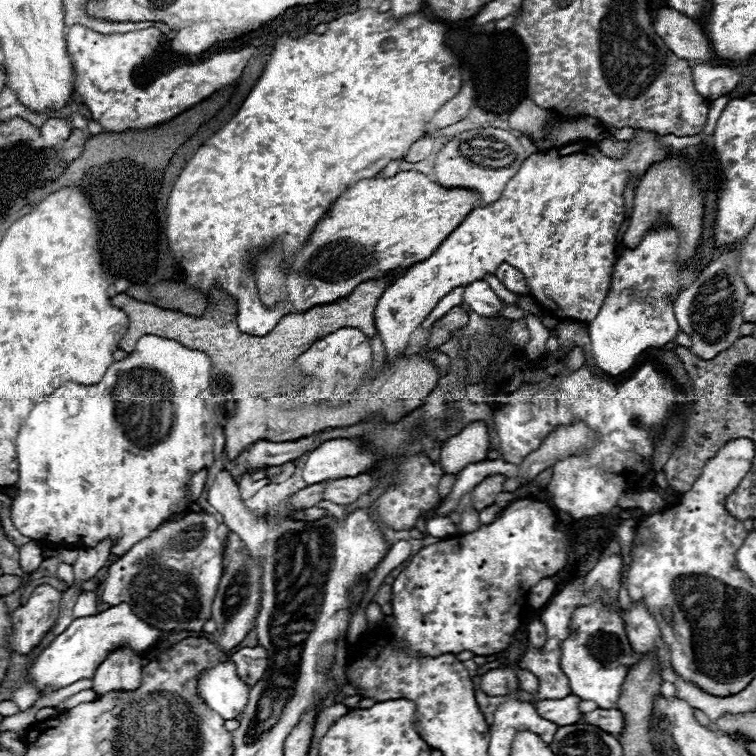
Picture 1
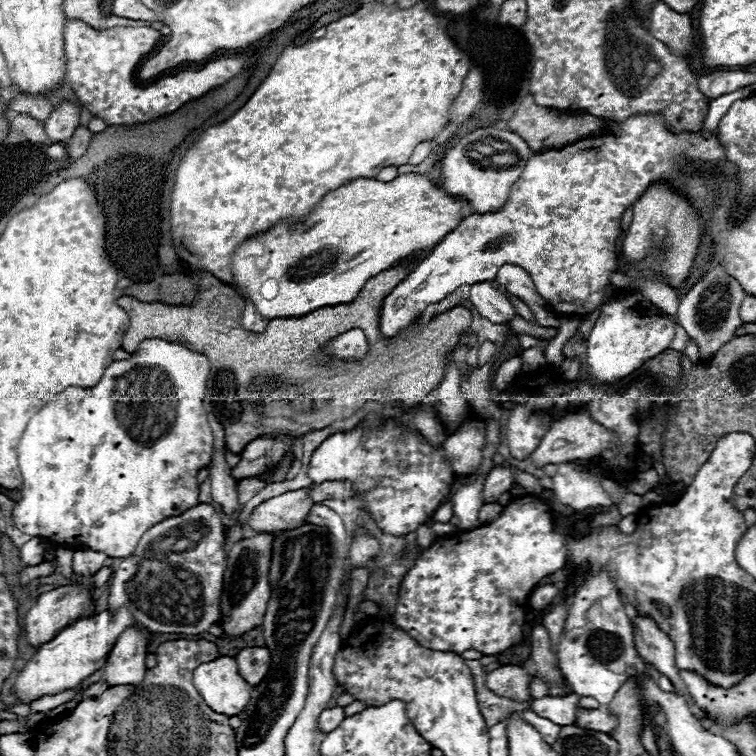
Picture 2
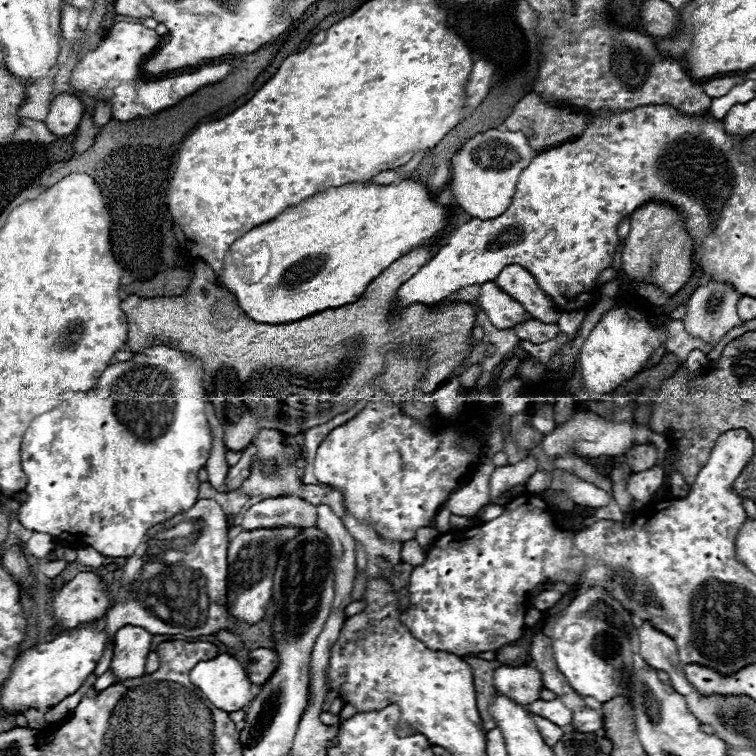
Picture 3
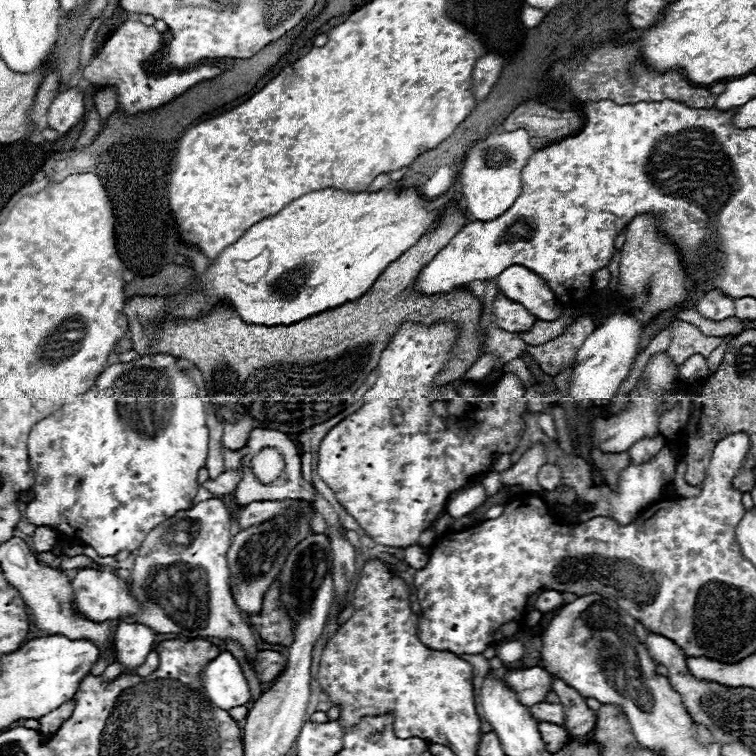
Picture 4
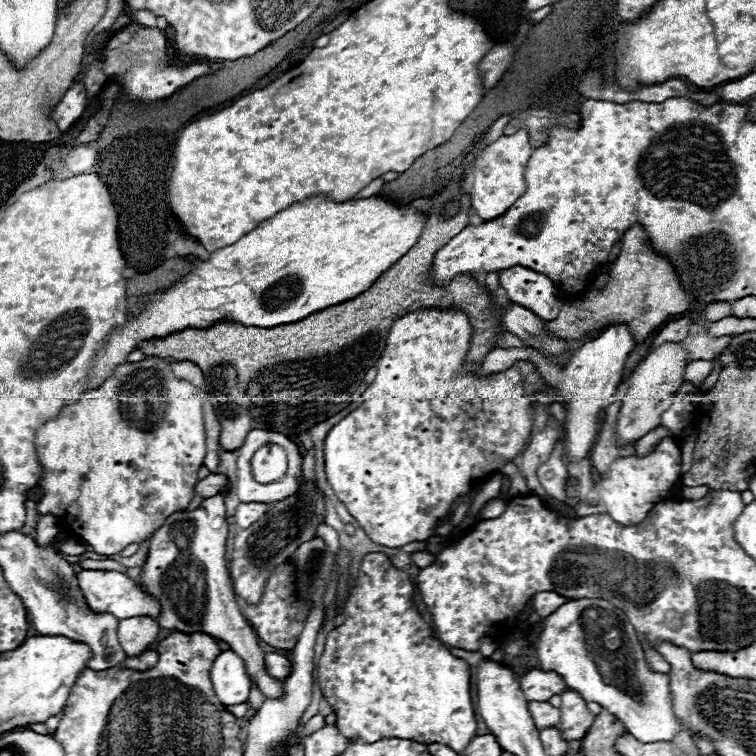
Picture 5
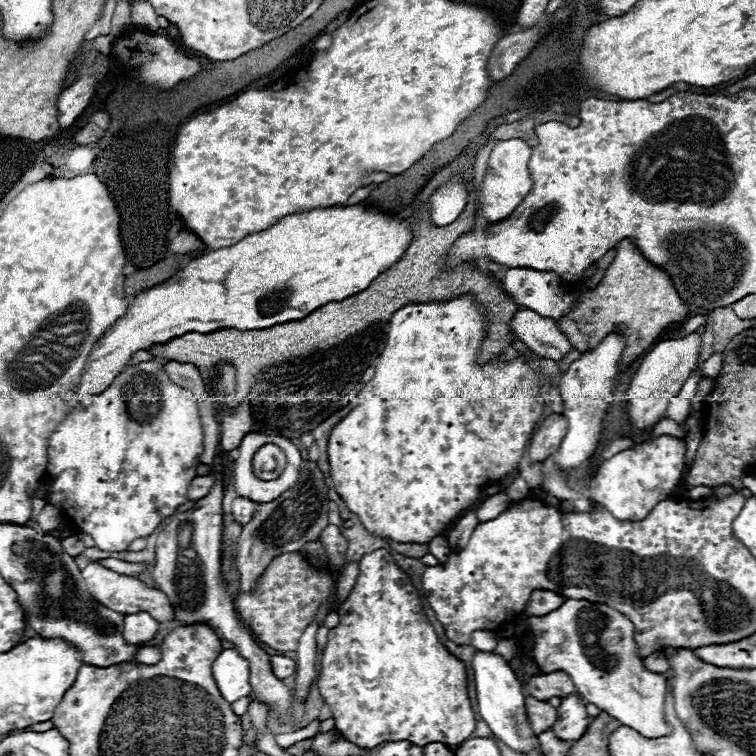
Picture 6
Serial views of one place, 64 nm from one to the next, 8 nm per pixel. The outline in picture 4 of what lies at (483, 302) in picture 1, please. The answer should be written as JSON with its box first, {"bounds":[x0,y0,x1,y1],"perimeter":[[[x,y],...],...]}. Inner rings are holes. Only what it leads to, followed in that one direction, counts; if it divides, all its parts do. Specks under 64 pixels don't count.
{"bounds":[492,296,536,332],"perimeter":[[[496,296],[492,302],[492,314],[496,318],[498,328],[508,332],[524,332],[528,330],[536,318],[518,302],[512,302],[506,296]]]}

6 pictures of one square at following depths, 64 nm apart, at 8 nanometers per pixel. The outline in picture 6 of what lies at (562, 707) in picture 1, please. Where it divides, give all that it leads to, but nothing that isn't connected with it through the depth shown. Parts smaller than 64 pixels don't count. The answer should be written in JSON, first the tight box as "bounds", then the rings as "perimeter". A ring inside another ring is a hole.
{"bounds":[526,696,556,734],"perimeter":[[[526,696],[526,712],[528,712],[528,722],[530,722],[534,734],[548,730],[556,722],[556,708],[552,708],[548,702],[540,702],[532,696]]]}

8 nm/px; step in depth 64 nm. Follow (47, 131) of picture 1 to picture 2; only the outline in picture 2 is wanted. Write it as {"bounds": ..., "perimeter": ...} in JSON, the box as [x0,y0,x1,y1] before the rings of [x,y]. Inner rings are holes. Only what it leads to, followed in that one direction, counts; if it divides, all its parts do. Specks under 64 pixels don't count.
{"bounds":[44,102,78,140],"perimeter":[[[60,102],[60,106],[46,118],[44,122],[44,130],[46,130],[46,136],[50,140],[68,140],[74,130],[78,128],[78,106],[70,104],[70,102]]]}

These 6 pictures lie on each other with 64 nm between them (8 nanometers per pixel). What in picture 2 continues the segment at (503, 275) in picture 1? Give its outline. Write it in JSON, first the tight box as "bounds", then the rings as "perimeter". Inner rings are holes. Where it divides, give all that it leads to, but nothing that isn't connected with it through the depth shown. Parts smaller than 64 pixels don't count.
{"bounds":[496,264,560,328],"perimeter":[[[504,264],[500,270],[498,270],[498,276],[496,276],[496,284],[498,286],[504,286],[510,294],[522,298],[530,310],[536,314],[536,322],[540,326],[546,326],[546,328],[558,328],[560,326],[560,318],[556,318],[548,304],[538,296],[534,284],[532,284],[532,278],[520,268],[520,266],[512,266],[512,264]]]}

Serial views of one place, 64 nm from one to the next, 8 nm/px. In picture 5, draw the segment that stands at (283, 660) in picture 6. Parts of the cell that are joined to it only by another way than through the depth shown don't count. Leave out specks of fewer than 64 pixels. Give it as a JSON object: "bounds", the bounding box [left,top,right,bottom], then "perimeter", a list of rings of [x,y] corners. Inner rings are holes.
{"bounds":[264,652,290,680],"perimeter":[[[266,652],[264,654],[264,668],[266,668],[266,674],[276,678],[276,680],[284,680],[288,674],[290,674],[290,660],[282,654],[276,654],[276,652]]]}

